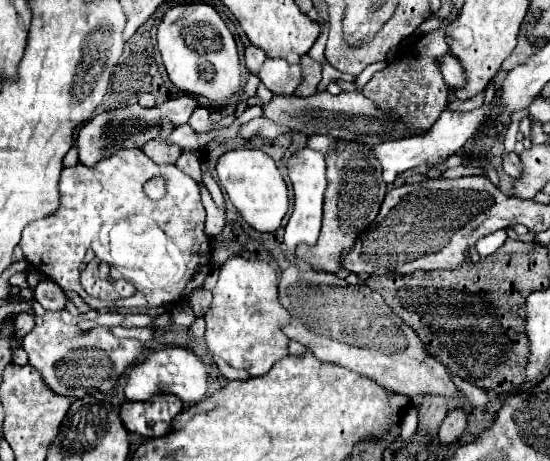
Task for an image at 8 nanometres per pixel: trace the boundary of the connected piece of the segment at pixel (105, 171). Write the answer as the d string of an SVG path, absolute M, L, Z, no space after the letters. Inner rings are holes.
M121 148L121 150L117 150L113 156L109 156L109 158L105 158L105 160L99 160L93 168L83 166L83 164L77 164L77 166L71 166L71 168L63 168L61 182L59 182L59 190L61 190L61 206L59 206L59 210L57 210L55 214L47 216L47 218L43 218L43 220L37 220L37 222L29 224L29 226L23 230L23 238L21 238L19 246L21 246L21 250L23 250L25 258L27 258L27 262L29 262L31 266L35 266L39 272L43 272L47 278L55 280L63 290L71 290L71 292L81 294L83 300L85 300L91 308L99 310L99 308L103 308L103 306L107 306L107 308L153 308L153 306L163 306L163 304L175 304L177 300L189 298L195 290L199 290L199 288L203 286L207 274L211 272L211 250L213 250L211 238L205 234L205 208L203 208L203 204L201 204L201 196L199 196L199 186L197 186L197 182L195 182L193 178L189 178L185 172L181 172L177 166L159 166L159 164L153 164L153 160L149 160L149 156L145 156L145 152L139 150L139 148L131 148L131 150ZM151 178L163 178L163 180L165 180L165 196L163 196L163 200L149 200L149 196L145 194L143 184L149 182ZM87 250L93 250L97 258L107 260L109 266L111 266L111 270L113 270L113 276L125 278L127 282L131 282L131 284L135 286L137 292L135 292L131 298L121 298L121 300L113 300L113 302L95 300L95 298L87 296L87 292L85 292L83 286L79 284L79 260L85 258Z

